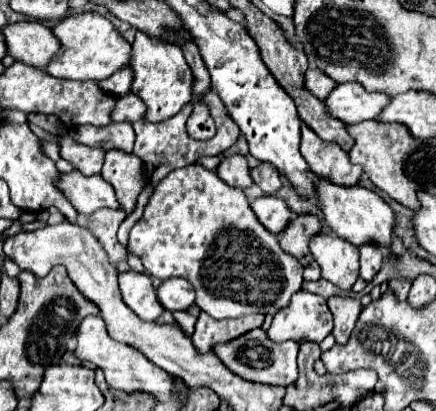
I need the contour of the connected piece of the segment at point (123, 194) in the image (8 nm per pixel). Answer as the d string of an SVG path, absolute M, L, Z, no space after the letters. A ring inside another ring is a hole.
M124 150L106 152L106 162L100 172L116 190L116 198L124 212L132 212L136 196L142 192L146 182L144 162L136 154L126 154Z

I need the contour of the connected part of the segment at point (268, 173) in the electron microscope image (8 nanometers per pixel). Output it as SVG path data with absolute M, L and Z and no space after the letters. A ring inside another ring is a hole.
M262 162L256 168L252 168L252 180L262 188L264 194L274 194L282 186L280 174L270 162Z

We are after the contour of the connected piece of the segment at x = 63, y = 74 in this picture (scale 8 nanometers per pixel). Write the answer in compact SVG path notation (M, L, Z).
M84 12L76 16L64 18L60 24L52 28L58 36L62 48L56 58L48 64L46 72L56 78L70 78L70 80L104 80L110 78L122 66L128 66L132 58L130 42L114 28L114 24L98 12Z

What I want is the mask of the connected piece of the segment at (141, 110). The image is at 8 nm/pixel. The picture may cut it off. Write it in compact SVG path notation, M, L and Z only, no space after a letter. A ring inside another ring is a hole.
M126 94L118 98L116 110L112 110L114 122L136 122L136 120L144 120L144 116L146 116L146 104L136 94Z

